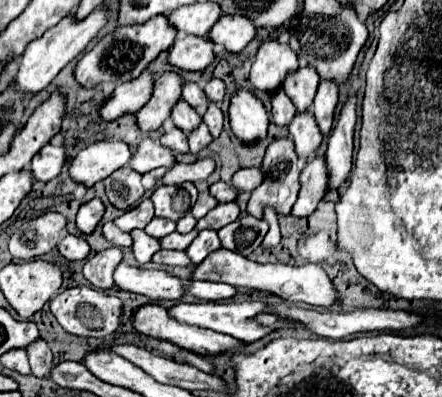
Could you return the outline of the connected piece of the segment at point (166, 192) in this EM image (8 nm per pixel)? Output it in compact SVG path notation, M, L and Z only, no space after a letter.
M160 186L156 188L156 192L152 194L152 202L156 206L156 216L158 218L168 218L168 220L180 220L184 216L184 212L176 212L172 208L172 196L178 192L180 186Z

